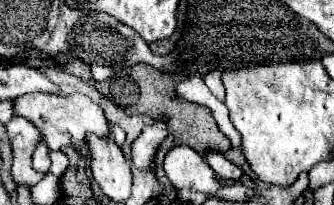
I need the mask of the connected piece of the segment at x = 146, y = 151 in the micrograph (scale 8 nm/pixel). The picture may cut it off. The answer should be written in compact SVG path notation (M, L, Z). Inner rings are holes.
M160 121L146 127L132 144L131 157L133 164L140 169L146 169L152 155L158 151L162 141L166 139L166 135L168 135L168 129Z

